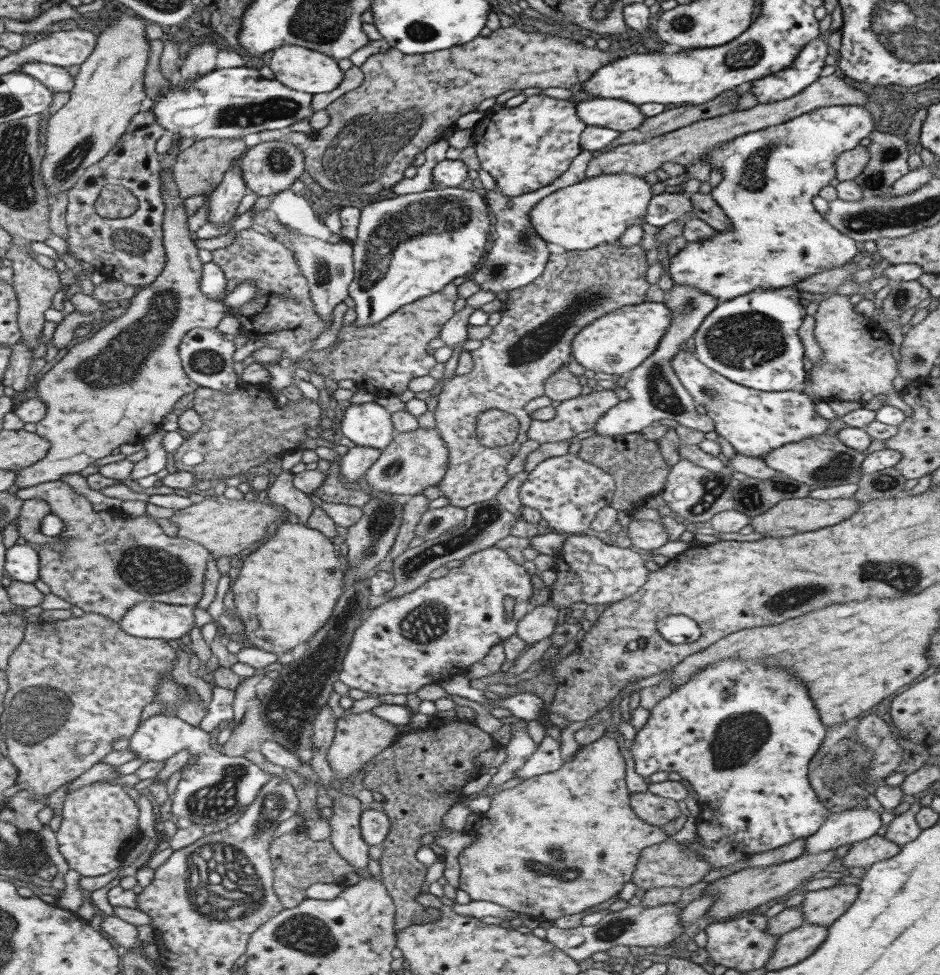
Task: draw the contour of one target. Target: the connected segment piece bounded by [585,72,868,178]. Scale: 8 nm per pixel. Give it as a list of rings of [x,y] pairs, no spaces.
[[[835,72],[830,76],[820,77],[802,92],[796,94],[796,96],[771,103],[759,102],[750,109],[734,110],[725,115],[702,119],[693,122],[690,126],[656,136],[640,144],[624,144],[623,146],[603,150],[603,152],[595,154],[589,161],[585,177],[594,178],[604,174],[632,174],[642,178],[646,177],[648,173],[660,169],[666,162],[674,162],[687,167],[694,160],[702,158],[704,154],[717,148],[720,144],[747,134],[748,131],[752,132],[763,130],[770,126],[777,126],[822,106],[838,106],[839,104],[842,106],[862,106],[866,102],[868,102],[868,94],[855,88],[848,82],[848,79]]]

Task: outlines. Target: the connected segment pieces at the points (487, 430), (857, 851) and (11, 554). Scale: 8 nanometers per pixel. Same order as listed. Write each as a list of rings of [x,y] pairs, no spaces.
[[[486,410],[476,421],[476,438],[482,446],[496,448],[516,440],[519,422],[512,414],[500,410]]]
[[[874,835],[866,840],[852,844],[848,853],[842,858],[847,867],[862,866],[869,868],[875,862],[880,862],[900,852],[901,846],[890,841],[888,837]]]
[[[16,543],[6,548],[4,570],[13,580],[34,584],[40,579],[39,554],[35,545]]]

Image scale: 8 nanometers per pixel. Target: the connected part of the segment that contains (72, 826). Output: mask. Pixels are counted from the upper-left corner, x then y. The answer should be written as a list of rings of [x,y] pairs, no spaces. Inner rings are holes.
[[[100,781],[72,791],[64,800],[63,821],[55,835],[69,868],[81,876],[102,876],[121,866],[123,857],[140,837],[140,810],[122,785]]]

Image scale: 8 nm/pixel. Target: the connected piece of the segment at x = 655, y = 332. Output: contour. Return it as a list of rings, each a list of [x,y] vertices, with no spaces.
[[[644,301],[623,306],[584,326],[572,340],[571,356],[586,370],[594,370],[598,376],[626,376],[656,351],[670,321],[672,314],[664,302]]]

